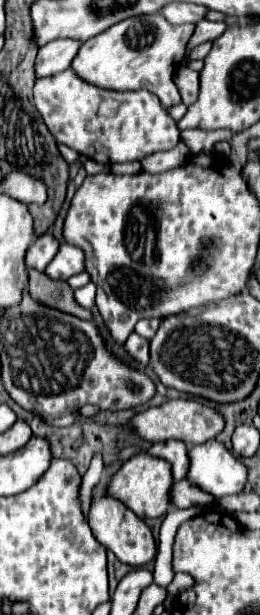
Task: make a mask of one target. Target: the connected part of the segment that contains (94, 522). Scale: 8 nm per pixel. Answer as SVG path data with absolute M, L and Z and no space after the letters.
M95 486L93 490L93 504L89 512L89 526L93 530L93 536L109 548L123 564L129 564L133 568L141 568L155 560L157 556L157 544L149 530L149 526L137 518L133 512L129 512L127 506L123 506L119 500L113 500L109 496L103 496L103 486Z

